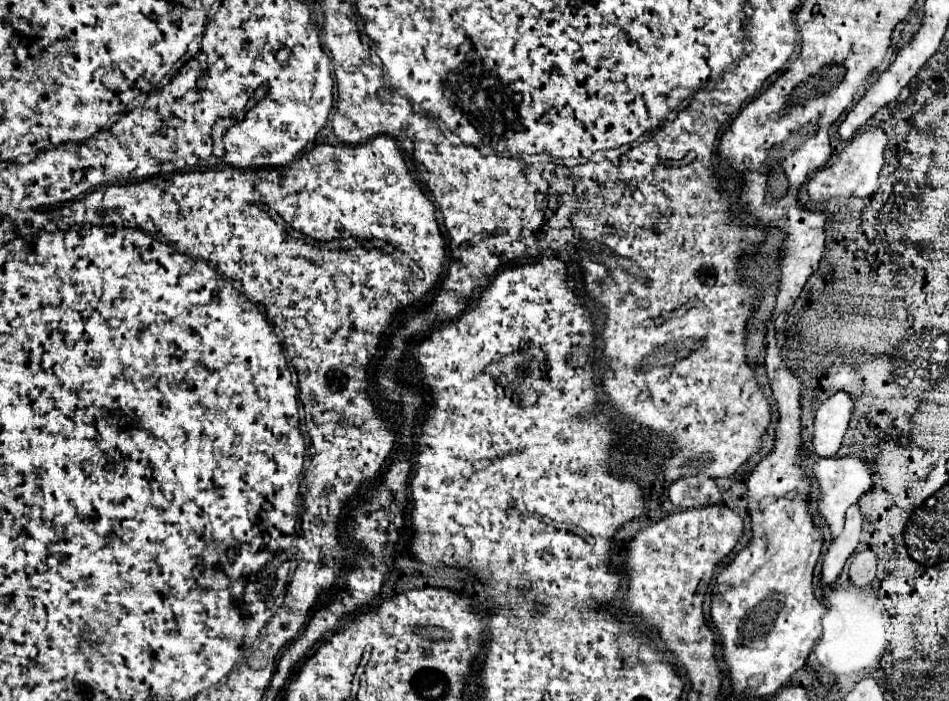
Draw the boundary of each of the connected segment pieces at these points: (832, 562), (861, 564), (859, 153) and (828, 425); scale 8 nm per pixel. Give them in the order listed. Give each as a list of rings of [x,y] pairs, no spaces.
[[[851,505],[847,509],[845,517],[845,527],[837,539],[833,539],[829,551],[823,557],[821,565],[821,583],[823,585],[833,585],[835,579],[839,577],[841,569],[845,567],[847,559],[853,555],[857,543],[859,543],[859,531],[861,531],[861,513],[857,505]]]
[[[861,551],[853,555],[853,561],[849,565],[849,579],[855,587],[865,587],[875,579],[877,569],[877,557],[873,551]]]
[[[867,129],[863,133],[857,133],[847,147],[841,151],[839,159],[833,165],[823,167],[817,171],[809,183],[807,193],[813,203],[823,203],[833,197],[869,197],[877,189],[877,177],[883,167],[883,149],[887,145],[887,137],[881,129]]]
[[[843,391],[827,397],[817,407],[813,419],[813,437],[811,437],[815,455],[833,457],[839,451],[851,411],[853,411],[853,403]]]

